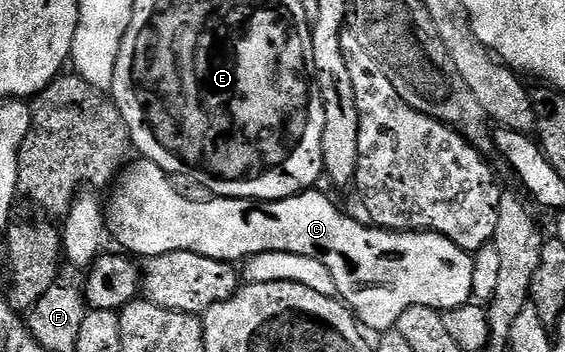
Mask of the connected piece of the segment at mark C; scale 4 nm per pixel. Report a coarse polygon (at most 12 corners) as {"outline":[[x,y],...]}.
{"outline":[[148,159],[105,203],[132,256],[313,257],[368,332],[472,302],[474,254],[319,189],[185,201]]}

